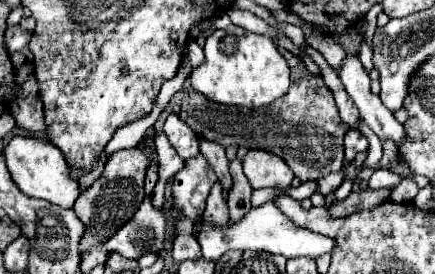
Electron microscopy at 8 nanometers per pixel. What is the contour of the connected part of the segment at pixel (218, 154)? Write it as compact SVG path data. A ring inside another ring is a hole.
M200 140L200 152L208 158L208 162L214 168L214 172L216 172L222 188L226 192L230 192L230 188L232 188L232 176L228 172L228 158L224 154L224 148L220 144L210 144L206 140Z

